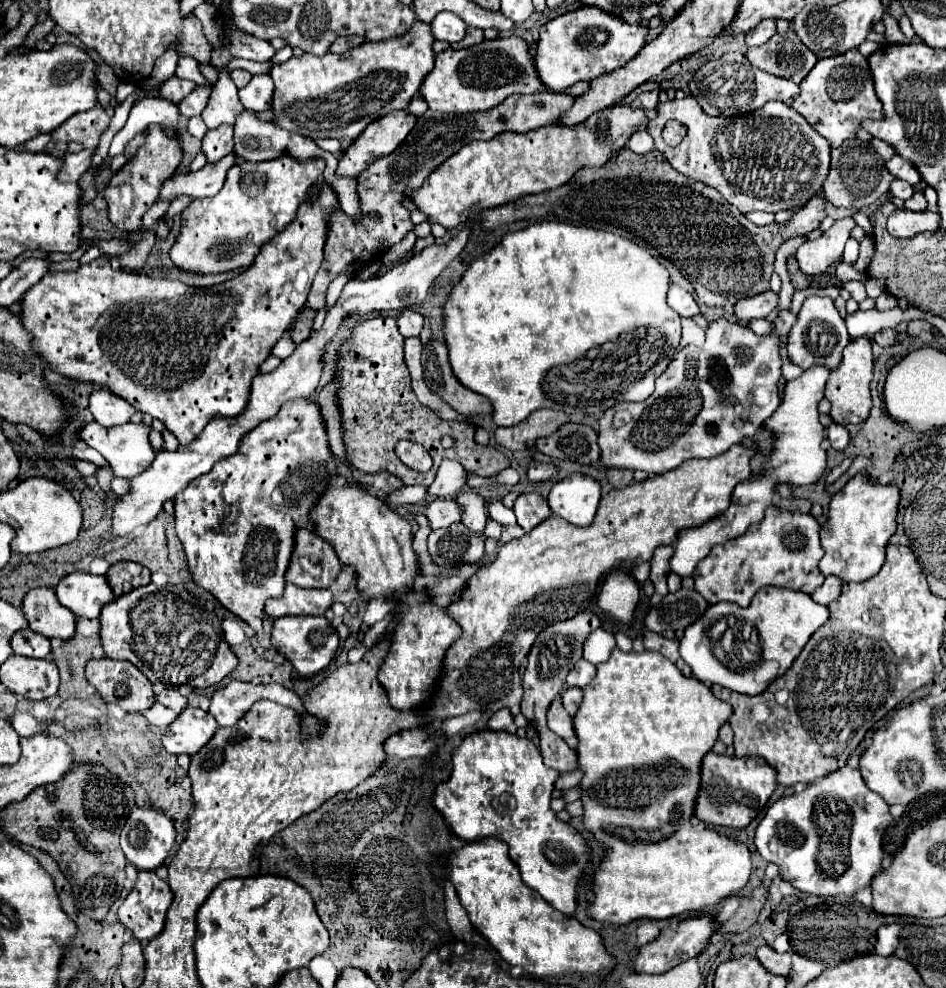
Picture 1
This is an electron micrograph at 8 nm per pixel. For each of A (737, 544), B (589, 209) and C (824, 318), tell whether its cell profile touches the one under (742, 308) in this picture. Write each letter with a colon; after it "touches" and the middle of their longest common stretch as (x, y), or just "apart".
A: apart
B: touches (750, 296)
C: apart

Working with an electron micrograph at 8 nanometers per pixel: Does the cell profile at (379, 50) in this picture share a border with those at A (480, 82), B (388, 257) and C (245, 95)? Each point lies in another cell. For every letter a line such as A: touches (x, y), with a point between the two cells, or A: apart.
A: touches (427, 73)
B: apart
C: touches (273, 90)

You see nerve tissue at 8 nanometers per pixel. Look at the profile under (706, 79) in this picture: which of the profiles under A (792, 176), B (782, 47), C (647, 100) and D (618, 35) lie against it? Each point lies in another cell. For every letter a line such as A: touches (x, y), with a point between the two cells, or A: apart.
A: touches (734, 115)
B: touches (769, 72)
C: apart
D: apart

